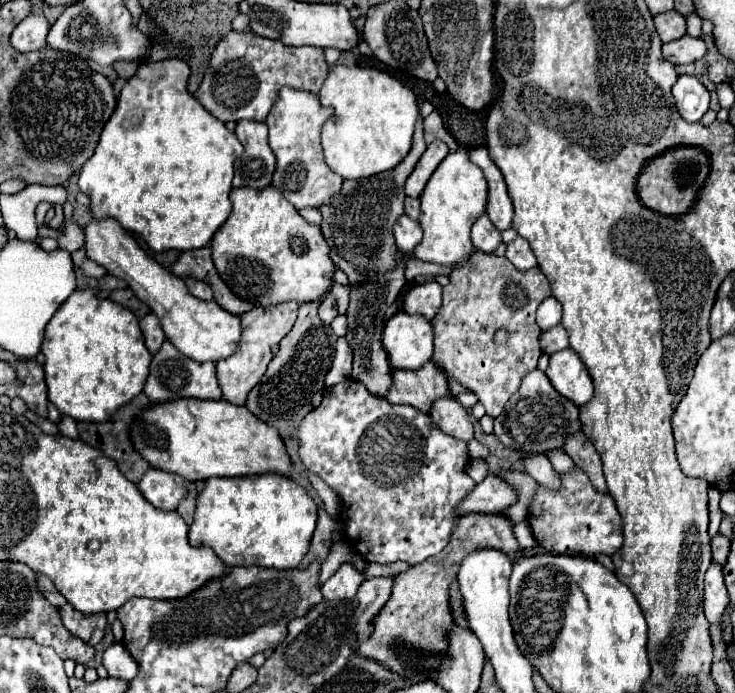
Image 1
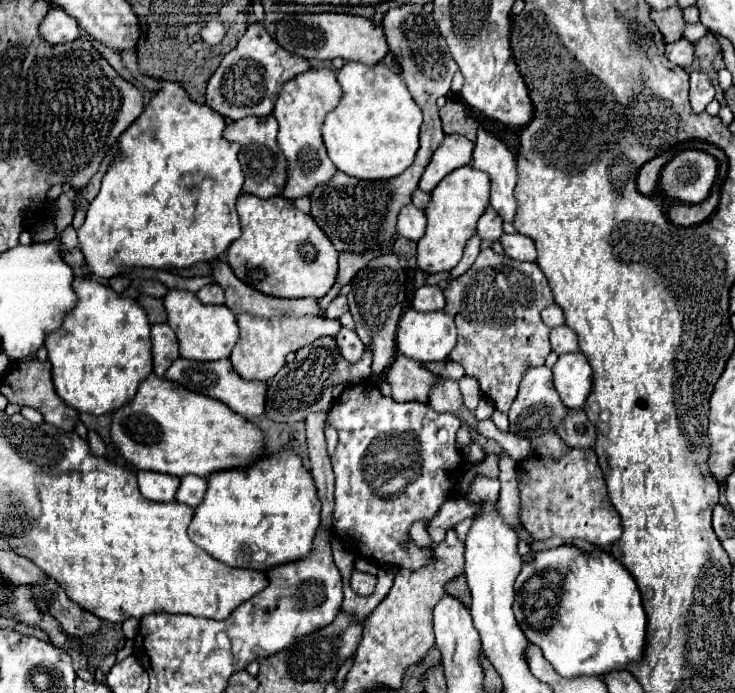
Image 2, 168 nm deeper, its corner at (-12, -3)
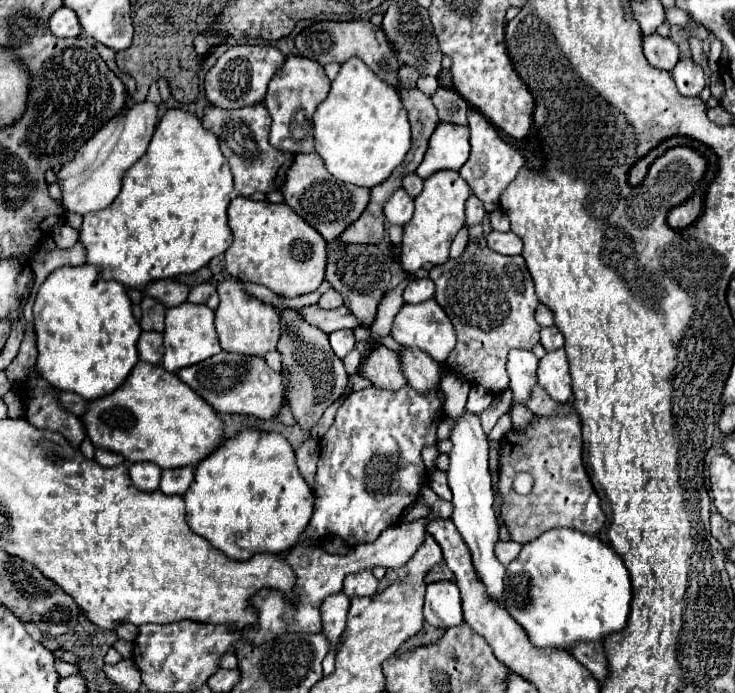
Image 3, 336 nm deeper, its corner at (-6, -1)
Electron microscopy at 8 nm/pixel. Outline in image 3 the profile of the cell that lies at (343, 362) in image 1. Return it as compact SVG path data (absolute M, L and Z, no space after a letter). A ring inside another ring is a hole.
M338 330L338 332L332 332L330 334L330 344L332 344L332 350L338 358L344 358L356 344L354 340L354 332L352 330Z

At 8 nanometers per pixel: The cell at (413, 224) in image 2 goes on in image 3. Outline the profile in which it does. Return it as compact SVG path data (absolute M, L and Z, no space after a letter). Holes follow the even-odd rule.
M398 188L384 204L384 216L388 218L390 224L404 226L412 218L412 212L414 212L414 200L408 196L404 188Z

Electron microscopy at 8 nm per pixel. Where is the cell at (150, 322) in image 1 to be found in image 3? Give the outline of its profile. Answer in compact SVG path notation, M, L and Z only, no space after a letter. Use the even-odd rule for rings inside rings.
M142 332L140 340L138 340L138 356L144 362L160 364L162 356L164 356L162 334L158 334L158 332Z

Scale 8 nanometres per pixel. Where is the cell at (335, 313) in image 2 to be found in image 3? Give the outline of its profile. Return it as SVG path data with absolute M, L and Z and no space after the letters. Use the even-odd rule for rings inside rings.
M330 288L330 290L326 290L322 296L320 296L320 300L318 300L318 306L320 308L338 308L338 306L342 306L344 304L344 300L342 300L342 296L334 290L334 288Z

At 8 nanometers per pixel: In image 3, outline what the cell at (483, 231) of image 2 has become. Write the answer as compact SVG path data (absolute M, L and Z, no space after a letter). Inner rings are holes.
M470 196L468 200L466 200L466 224L468 226L472 226L472 224L480 224L482 220L484 220L484 206L482 206L482 202L476 198L476 196Z

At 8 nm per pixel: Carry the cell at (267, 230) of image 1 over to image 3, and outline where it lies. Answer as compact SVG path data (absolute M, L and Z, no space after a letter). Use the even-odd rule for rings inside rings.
M236 196L228 206L228 226L234 242L224 254L230 276L270 288L278 296L302 296L324 282L326 240L288 204L256 202Z

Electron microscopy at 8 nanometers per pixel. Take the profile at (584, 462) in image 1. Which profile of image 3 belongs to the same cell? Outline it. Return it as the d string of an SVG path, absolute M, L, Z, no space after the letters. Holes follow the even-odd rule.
M534 386L532 392L530 392L530 400L526 404L536 416L554 416L554 414L564 414L564 412L570 412L572 410L572 402L568 404L558 404L554 402L542 386Z

